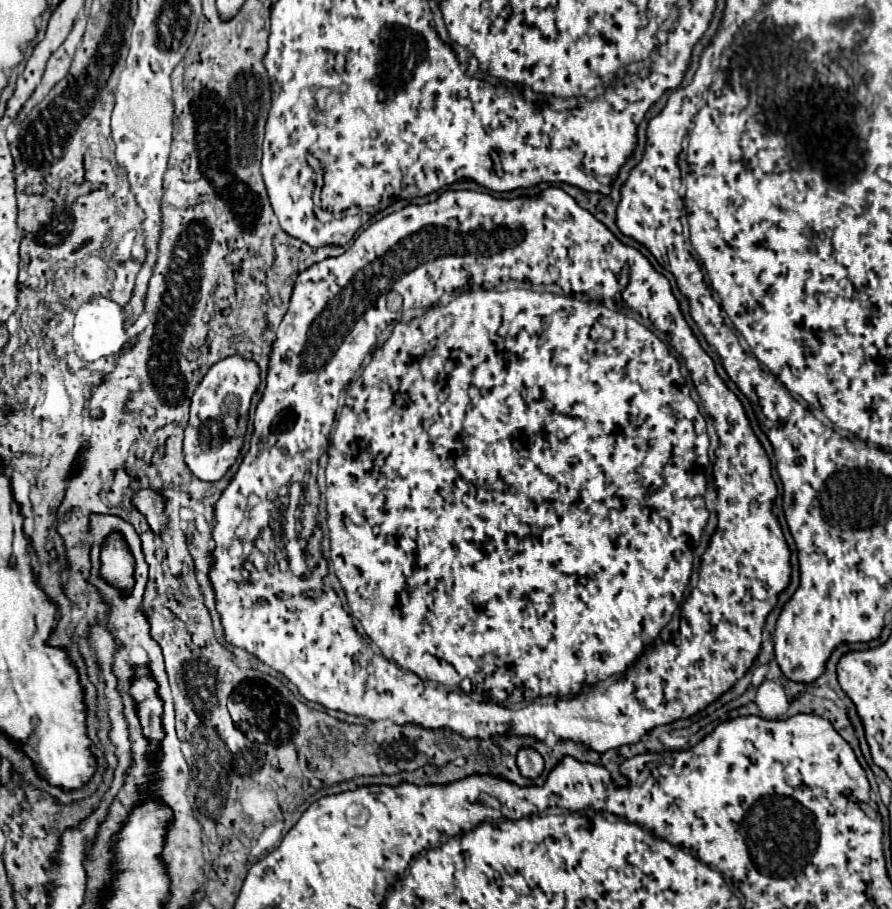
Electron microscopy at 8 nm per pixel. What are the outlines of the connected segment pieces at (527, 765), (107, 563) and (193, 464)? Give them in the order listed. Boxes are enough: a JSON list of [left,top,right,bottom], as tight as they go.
[[518,747,544,777],[100,535,134,591],[184,355,260,481]]

